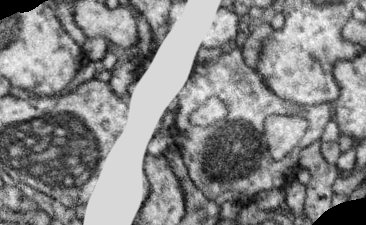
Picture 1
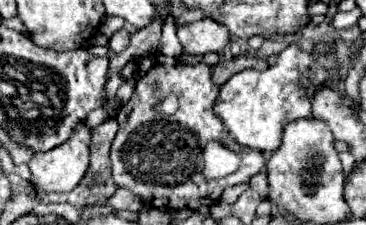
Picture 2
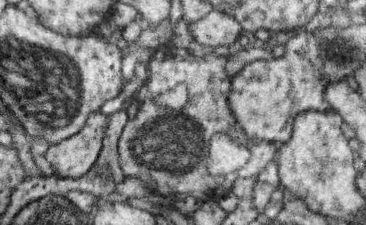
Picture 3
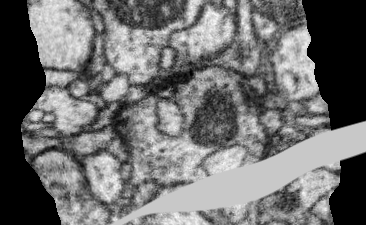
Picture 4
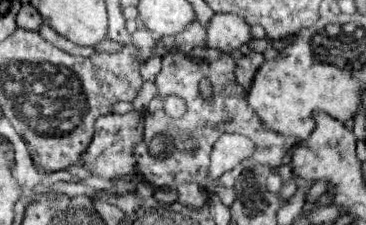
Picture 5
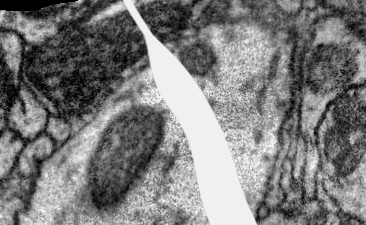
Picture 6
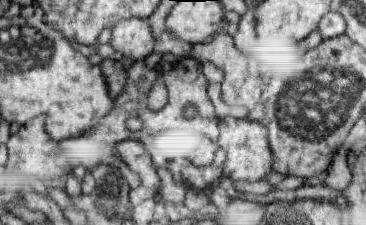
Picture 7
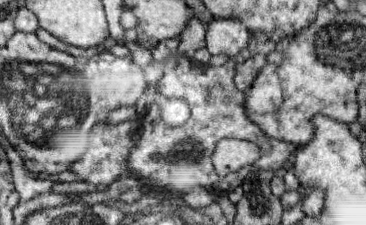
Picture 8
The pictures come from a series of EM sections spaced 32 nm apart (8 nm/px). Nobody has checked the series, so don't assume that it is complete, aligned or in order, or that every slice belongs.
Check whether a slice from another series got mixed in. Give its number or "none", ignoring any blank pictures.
6

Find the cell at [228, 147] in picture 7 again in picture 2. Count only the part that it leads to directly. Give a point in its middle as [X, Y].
[58, 170]

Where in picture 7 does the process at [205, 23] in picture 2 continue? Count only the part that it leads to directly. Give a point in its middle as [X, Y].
[131, 38]

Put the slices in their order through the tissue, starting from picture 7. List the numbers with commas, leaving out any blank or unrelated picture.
7, 5, 8, 4, 1, 3, 2

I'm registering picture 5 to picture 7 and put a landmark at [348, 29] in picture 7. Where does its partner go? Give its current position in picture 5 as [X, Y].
[15, 24]

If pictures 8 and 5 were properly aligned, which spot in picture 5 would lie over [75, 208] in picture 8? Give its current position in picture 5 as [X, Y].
[75, 203]

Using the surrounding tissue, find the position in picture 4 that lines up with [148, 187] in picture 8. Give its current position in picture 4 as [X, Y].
[246, 78]

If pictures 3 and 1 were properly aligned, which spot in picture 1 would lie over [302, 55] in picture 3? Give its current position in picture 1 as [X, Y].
[301, 11]

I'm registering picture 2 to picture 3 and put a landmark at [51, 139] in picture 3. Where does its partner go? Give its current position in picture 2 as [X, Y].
[35, 150]

